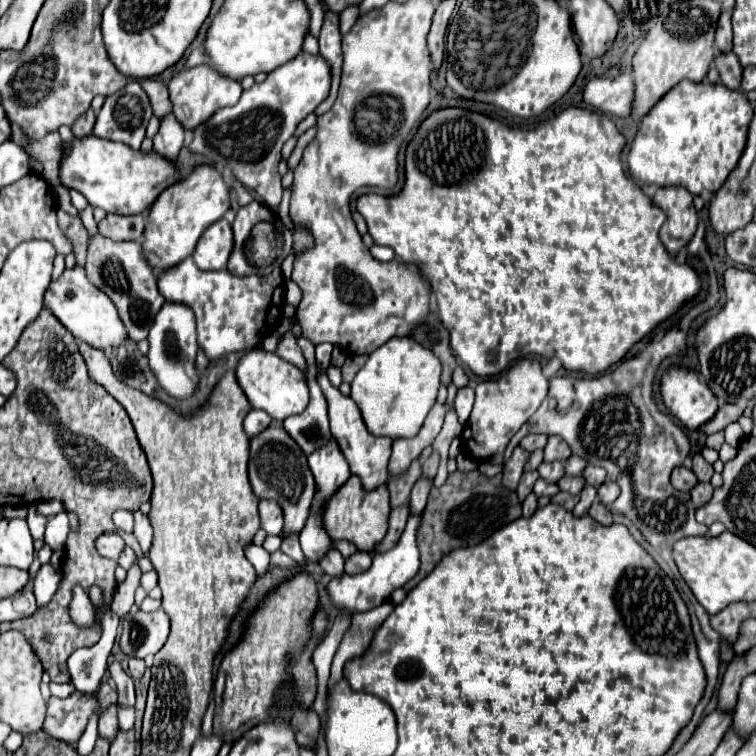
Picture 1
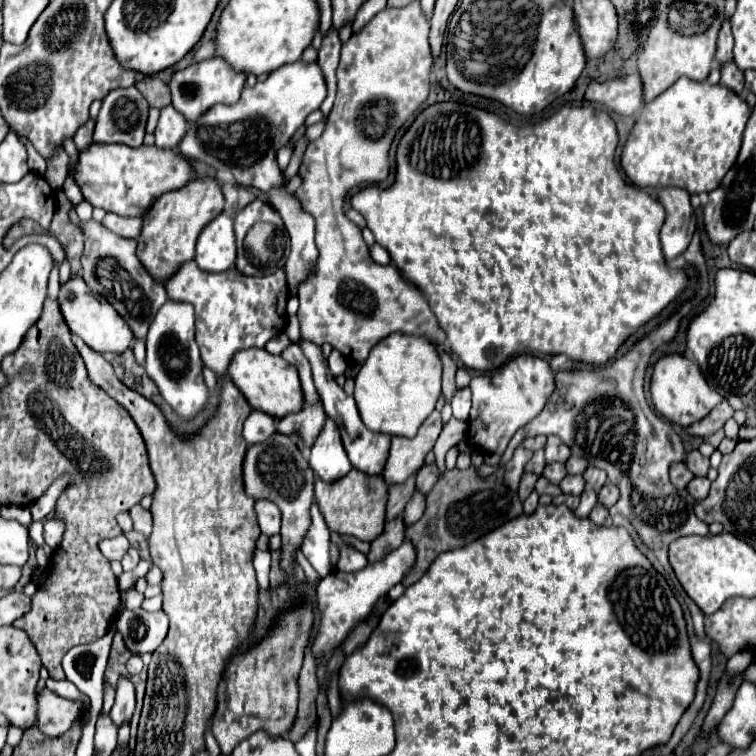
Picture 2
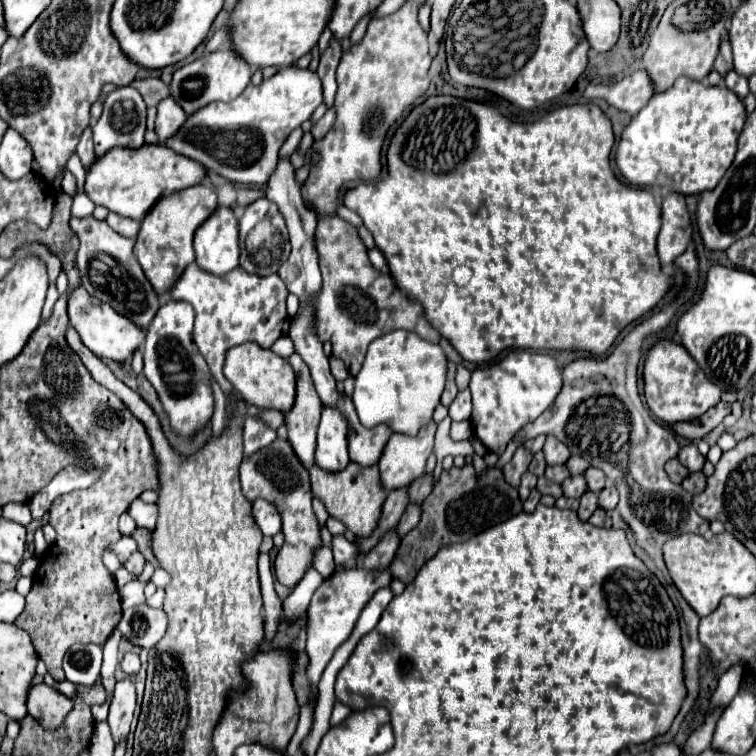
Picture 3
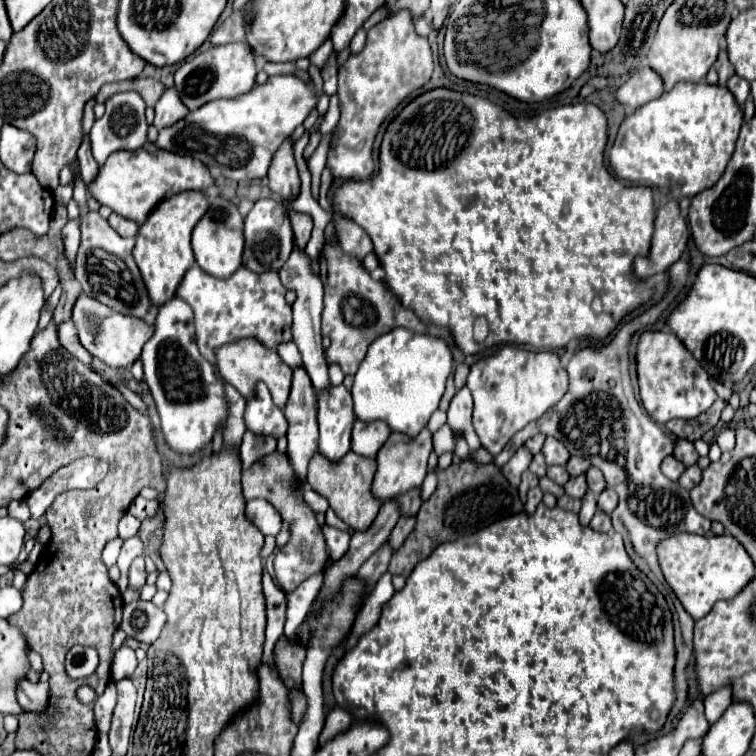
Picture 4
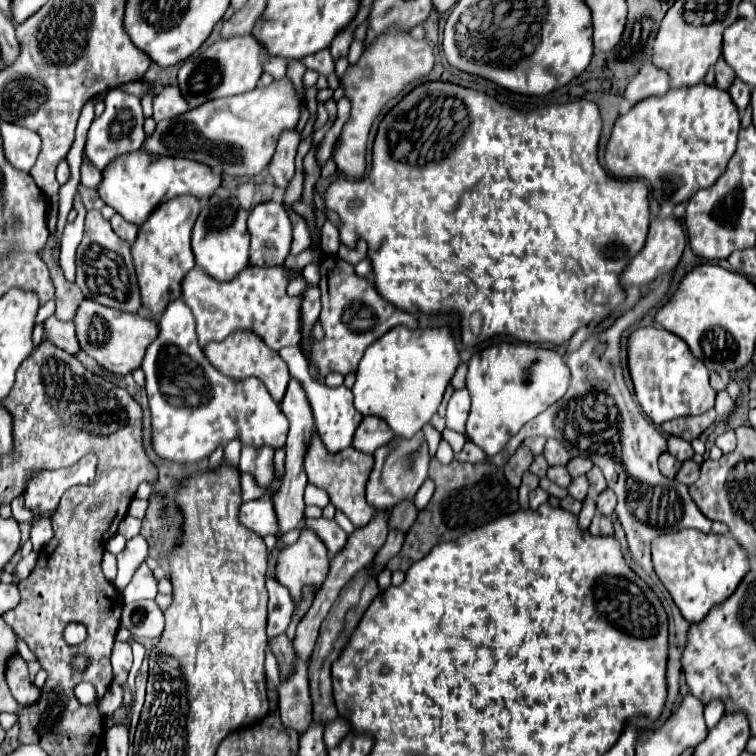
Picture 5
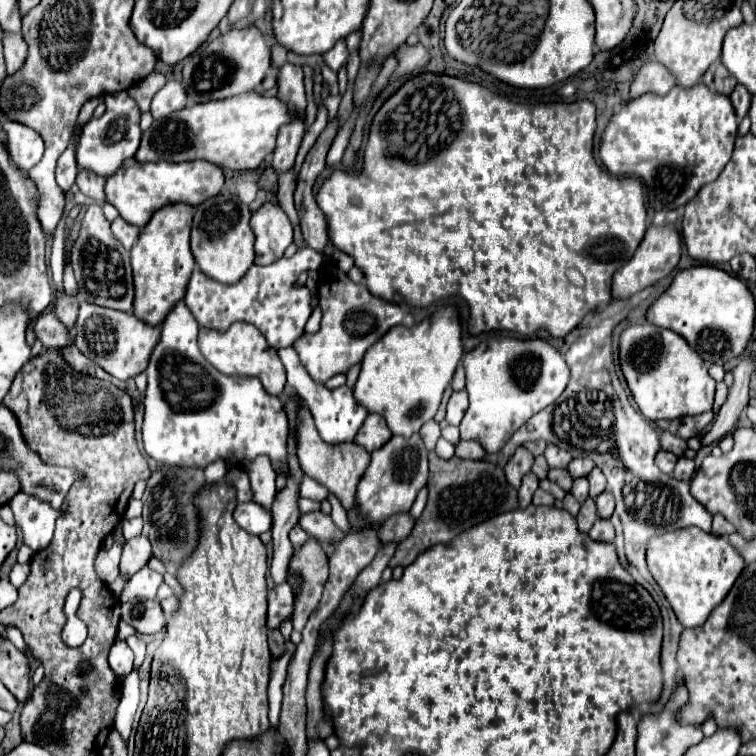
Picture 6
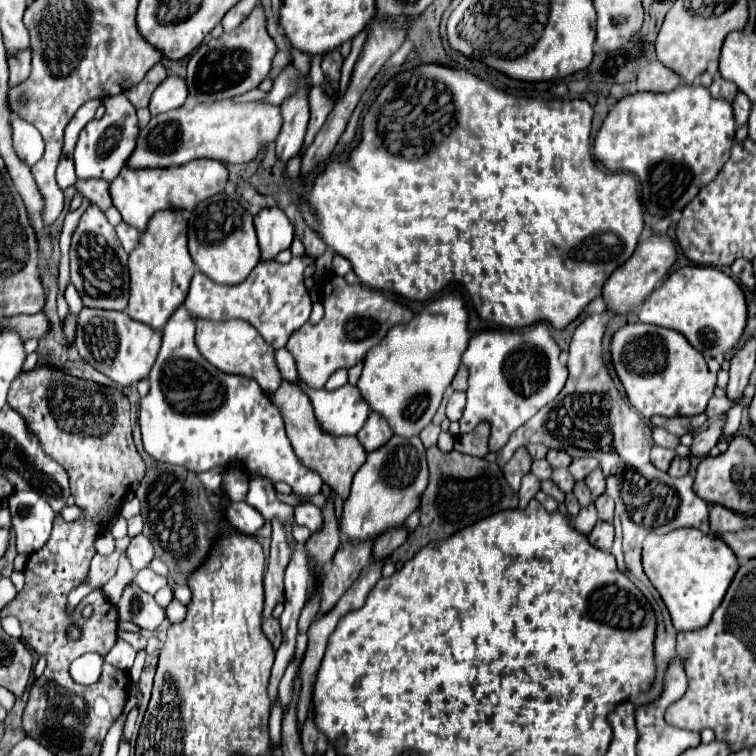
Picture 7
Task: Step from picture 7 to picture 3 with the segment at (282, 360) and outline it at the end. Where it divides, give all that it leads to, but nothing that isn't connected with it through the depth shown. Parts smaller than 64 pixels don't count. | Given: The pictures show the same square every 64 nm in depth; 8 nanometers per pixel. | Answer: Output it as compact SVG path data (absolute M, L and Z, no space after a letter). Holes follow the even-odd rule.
M284 336L284 338L276 340L276 344L272 346L272 352L276 352L276 354L282 356L282 358L290 358L290 356L296 352L296 348L294 348L292 340L290 340L288 336ZM334 406L322 408L322 420L318 426L316 464L324 470L340 470L348 464L348 418Z

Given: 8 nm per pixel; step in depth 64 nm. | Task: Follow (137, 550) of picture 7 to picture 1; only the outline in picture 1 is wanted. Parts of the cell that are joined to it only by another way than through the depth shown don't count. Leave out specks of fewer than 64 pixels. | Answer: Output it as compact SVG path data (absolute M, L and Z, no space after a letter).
M104 534L96 540L96 548L98 552L104 556L104 558L112 558L112 560L118 560L120 558L120 552L124 550L124 540L122 536L118 534Z

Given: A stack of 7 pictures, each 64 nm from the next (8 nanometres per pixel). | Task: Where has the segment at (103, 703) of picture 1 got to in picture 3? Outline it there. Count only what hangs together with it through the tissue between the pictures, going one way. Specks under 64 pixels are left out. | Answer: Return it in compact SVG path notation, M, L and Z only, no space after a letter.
M44 682L28 688L26 706L28 706L28 714L40 718L44 728L48 730L60 726L60 720L64 720L64 716L72 710L70 698L56 692L52 686Z

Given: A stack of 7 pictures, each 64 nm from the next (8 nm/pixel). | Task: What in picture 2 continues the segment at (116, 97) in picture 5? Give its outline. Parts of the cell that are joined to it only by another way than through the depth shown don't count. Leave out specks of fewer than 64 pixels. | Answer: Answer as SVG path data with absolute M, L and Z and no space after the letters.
M136 86L116 88L114 92L108 92L108 96L102 100L102 110L96 118L96 128L94 128L94 142L96 144L126 144L126 146L138 148L142 146L146 118L148 118L148 102L136 90Z

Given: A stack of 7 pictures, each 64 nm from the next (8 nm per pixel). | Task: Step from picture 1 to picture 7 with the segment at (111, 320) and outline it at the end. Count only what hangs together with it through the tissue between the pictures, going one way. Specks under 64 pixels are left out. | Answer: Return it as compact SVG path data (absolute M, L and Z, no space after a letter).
M82 308L78 316L78 332L74 344L80 358L92 368L106 374L118 386L132 386L148 378L160 350L160 336L162 334L158 330L132 320L126 312Z

